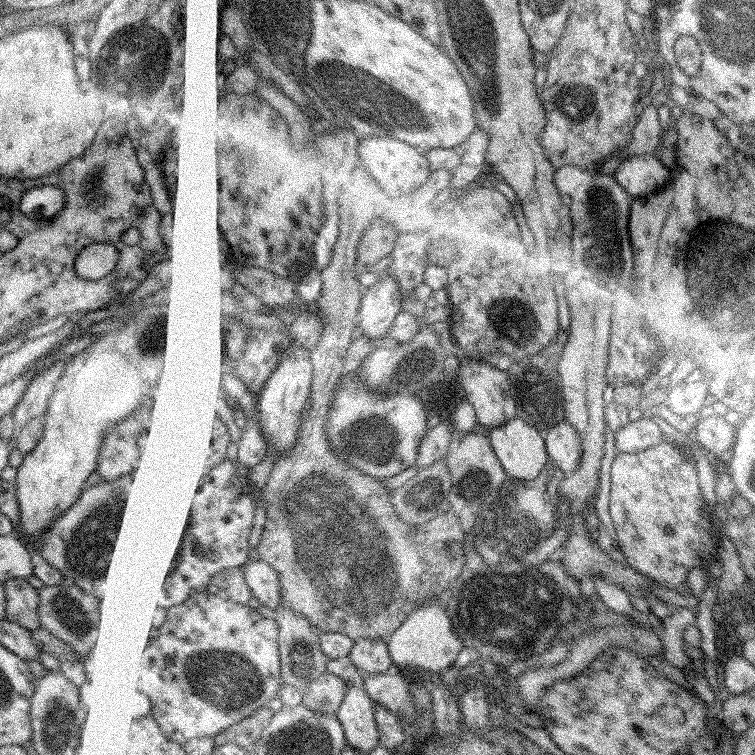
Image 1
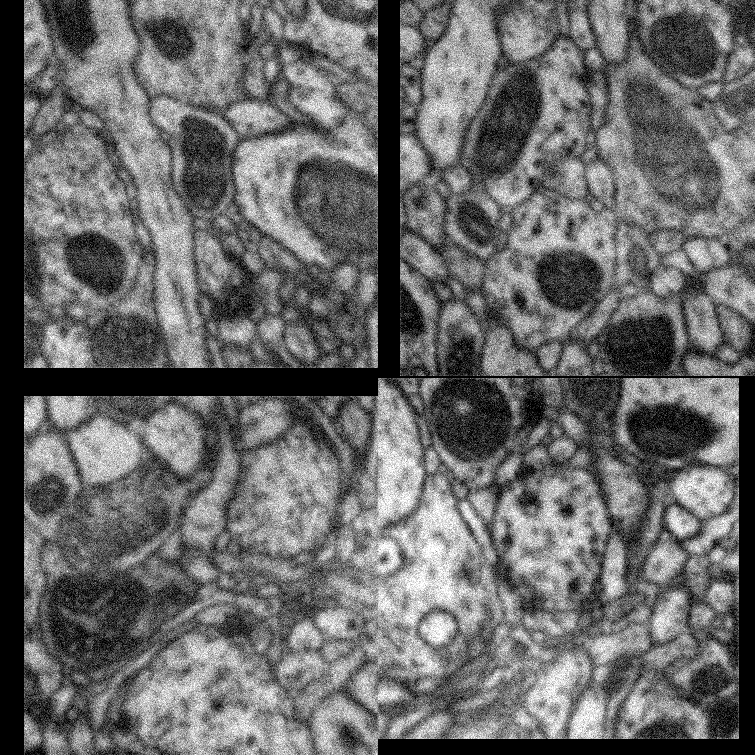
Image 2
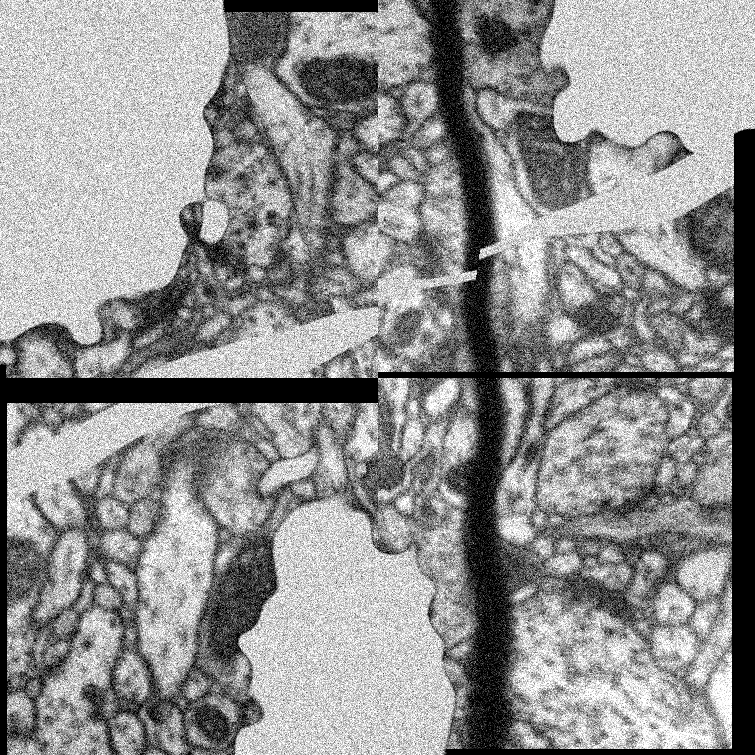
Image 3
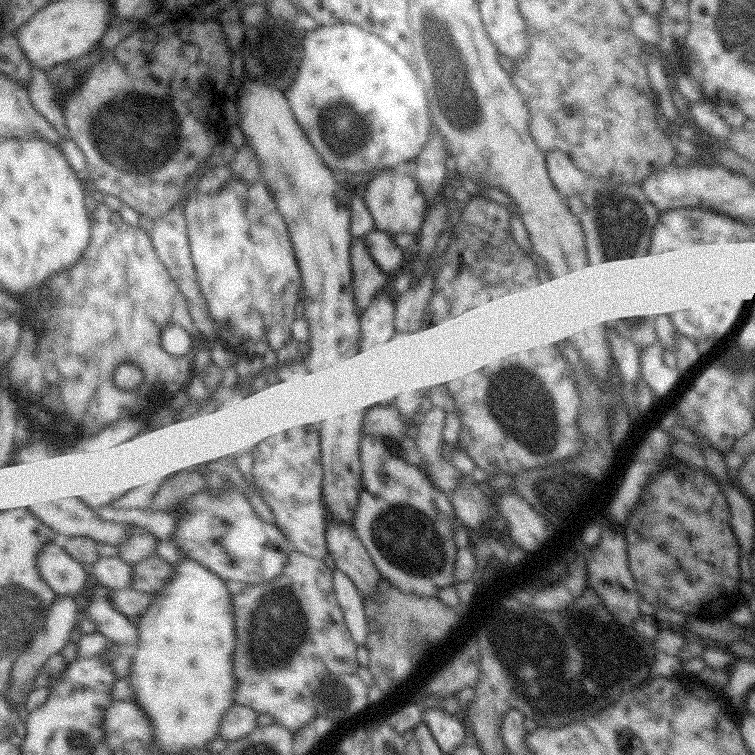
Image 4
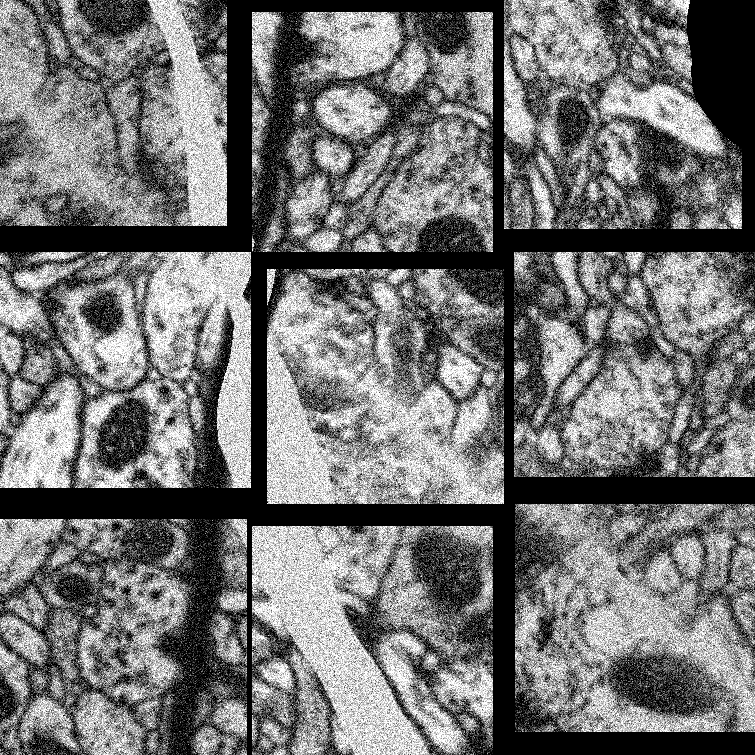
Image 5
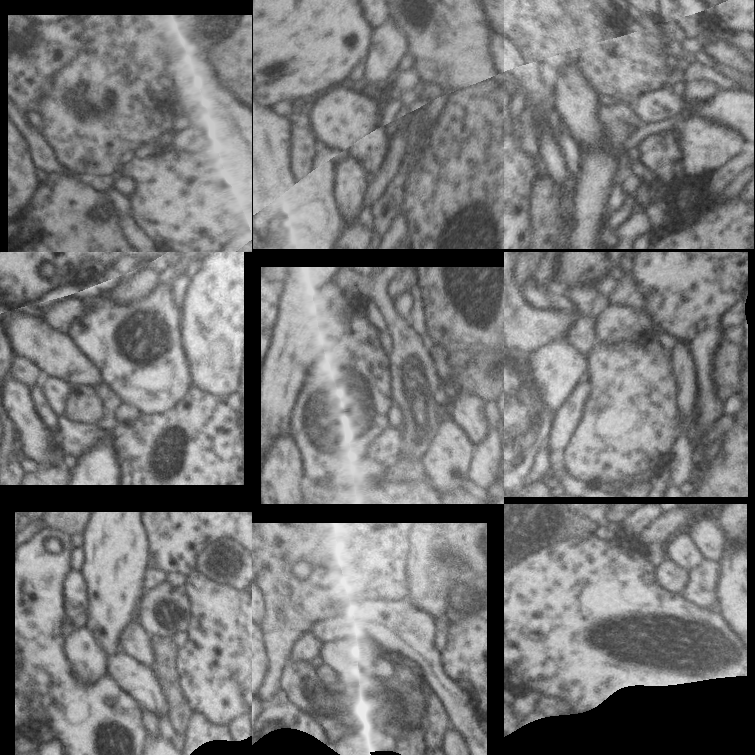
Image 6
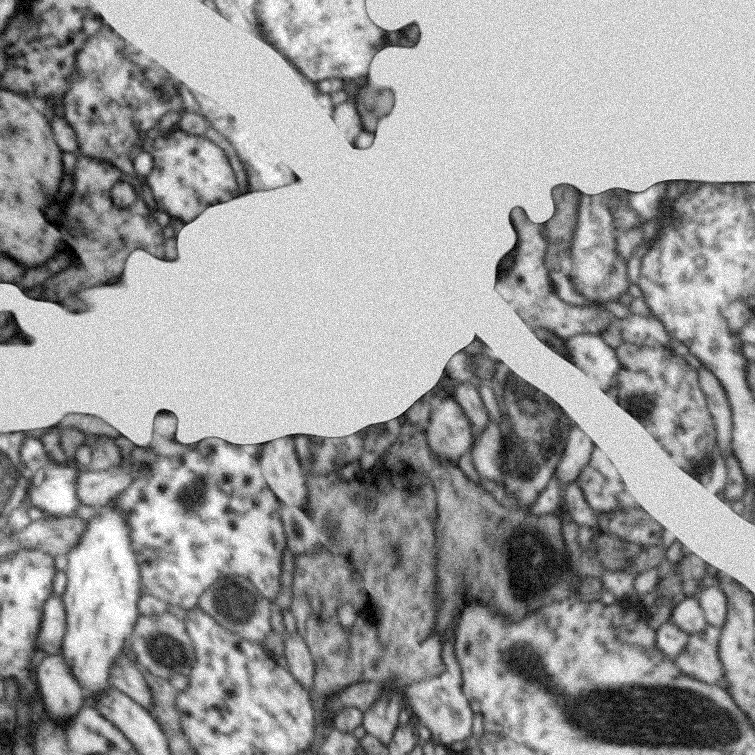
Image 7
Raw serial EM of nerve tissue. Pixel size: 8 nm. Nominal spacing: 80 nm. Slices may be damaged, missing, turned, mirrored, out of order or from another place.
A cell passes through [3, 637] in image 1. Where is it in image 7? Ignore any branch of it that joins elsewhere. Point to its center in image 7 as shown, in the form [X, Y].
[136, 723]

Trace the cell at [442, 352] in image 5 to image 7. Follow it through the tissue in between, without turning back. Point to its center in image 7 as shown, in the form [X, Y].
[468, 397]

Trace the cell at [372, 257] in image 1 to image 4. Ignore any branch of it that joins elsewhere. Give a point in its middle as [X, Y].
[368, 281]

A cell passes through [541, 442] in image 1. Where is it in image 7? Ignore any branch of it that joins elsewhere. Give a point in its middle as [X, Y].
[487, 455]

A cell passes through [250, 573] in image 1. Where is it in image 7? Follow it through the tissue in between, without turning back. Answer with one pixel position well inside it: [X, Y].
[301, 666]

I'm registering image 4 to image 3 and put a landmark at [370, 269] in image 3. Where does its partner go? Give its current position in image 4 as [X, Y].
[385, 405]

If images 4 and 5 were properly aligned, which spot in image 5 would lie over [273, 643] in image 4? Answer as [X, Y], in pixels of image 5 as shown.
[111, 456]

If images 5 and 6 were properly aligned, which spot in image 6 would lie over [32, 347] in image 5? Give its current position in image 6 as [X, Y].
[73, 387]

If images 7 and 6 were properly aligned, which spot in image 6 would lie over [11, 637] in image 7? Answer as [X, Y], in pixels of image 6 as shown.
[33, 616]

